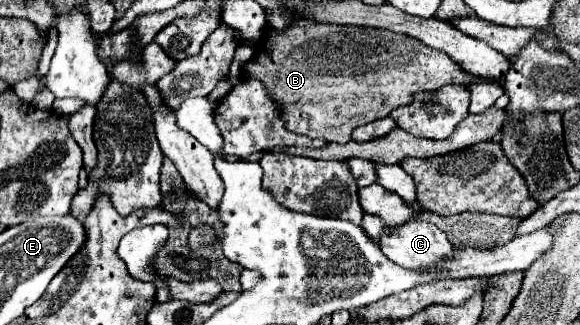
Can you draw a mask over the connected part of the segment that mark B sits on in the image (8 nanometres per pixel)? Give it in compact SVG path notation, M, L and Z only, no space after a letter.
M296 21L284 33L270 33L264 41L264 47L258 49L256 57L242 65L242 71L248 79L258 79L266 85L270 95L280 101L286 127L298 135L308 135L310 139L322 137L336 143L348 143L352 129L366 125L370 121L388 117L390 111L410 105L416 93L432 93L444 85L472 85L490 81L484 77L468 75L462 67L444 51L436 51L420 39L408 37L404 33L392 33L386 29L374 27L348 27L348 25L328 25L316 21Z

